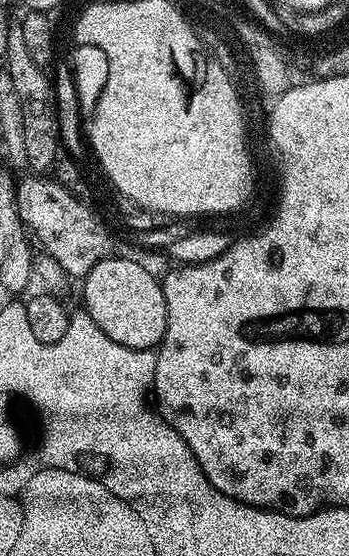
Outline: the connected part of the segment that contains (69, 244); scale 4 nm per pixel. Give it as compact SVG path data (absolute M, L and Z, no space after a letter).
M50 179L34 180L38 181L23 180L18 186L18 208L21 209L25 224L32 232L33 238L36 241L38 239L39 243L46 248L46 253L50 256L49 260L54 262L62 273L63 271L71 273L72 276L78 277L77 279L85 278L86 273L92 271L92 267L96 267L96 263L103 261L111 252L109 240L100 242L102 237L99 233L102 232L102 225L95 222L98 213L93 208L89 209L84 202L77 201L64 186L57 185L54 181L46 181Z

